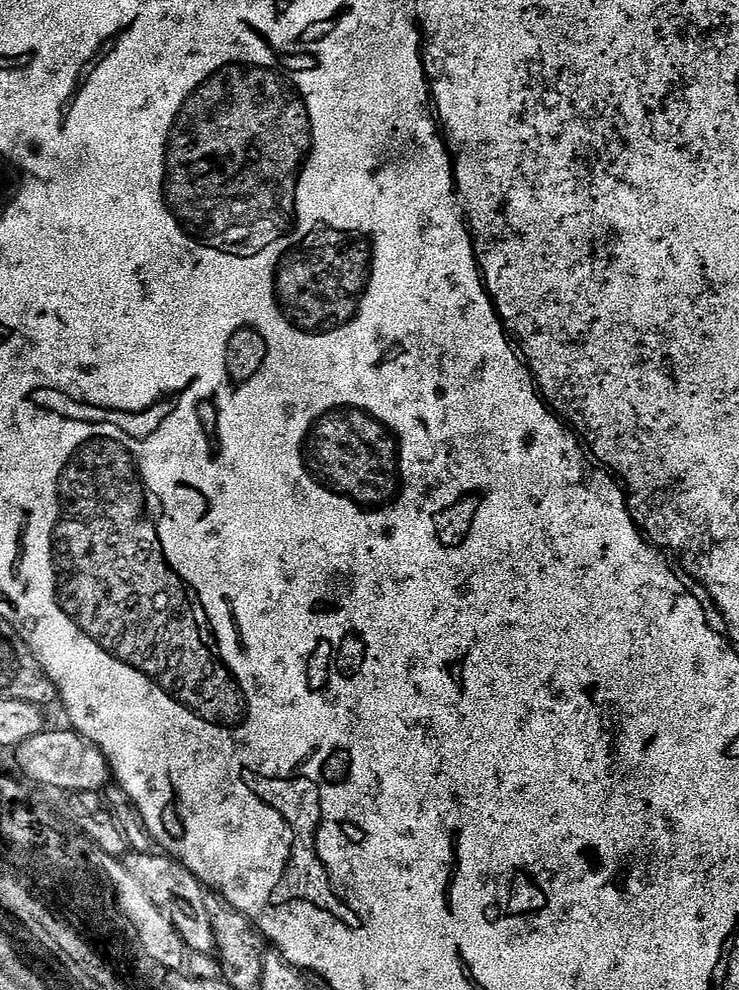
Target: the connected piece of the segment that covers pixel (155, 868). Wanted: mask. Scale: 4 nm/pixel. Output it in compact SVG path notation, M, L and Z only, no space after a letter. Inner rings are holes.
M133 851L127 857L126 867L134 878L138 878L150 902L154 902L154 906L158 906L158 910L170 918L189 953L215 953L216 939L214 926L210 926L210 914L206 910L206 889L198 878L194 878L194 874L190 874L190 870L186 870L186 866L167 854Z

